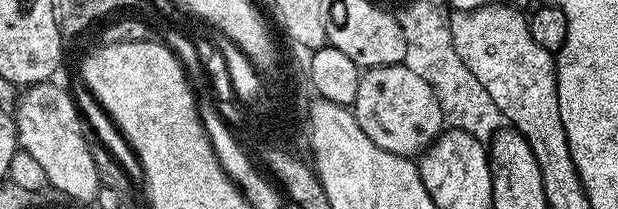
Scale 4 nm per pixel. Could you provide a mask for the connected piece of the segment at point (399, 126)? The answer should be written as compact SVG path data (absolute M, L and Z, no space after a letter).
M405 62L365 69L352 111L360 130L364 130L376 146L397 156L417 157L444 132L440 102L432 86L428 86L416 70L408 70Z

